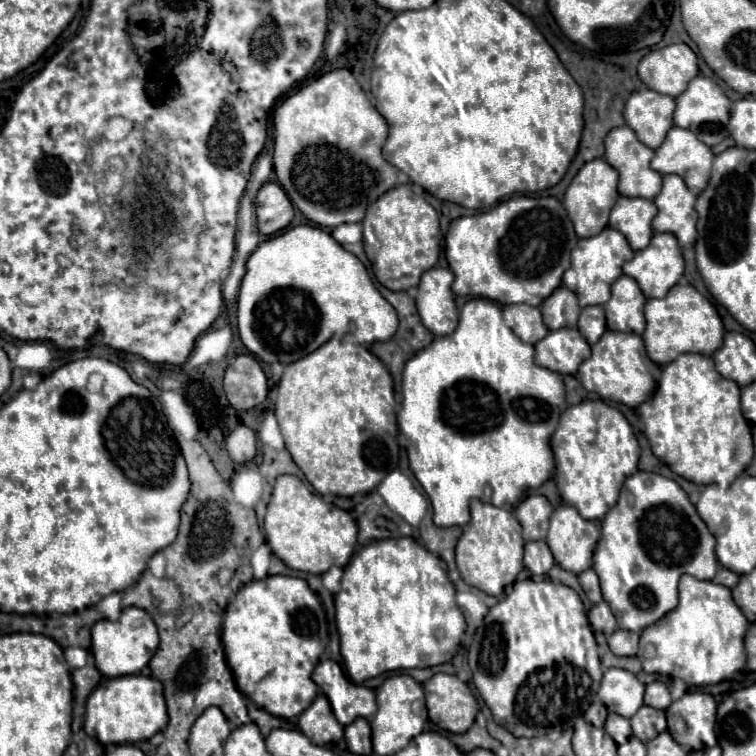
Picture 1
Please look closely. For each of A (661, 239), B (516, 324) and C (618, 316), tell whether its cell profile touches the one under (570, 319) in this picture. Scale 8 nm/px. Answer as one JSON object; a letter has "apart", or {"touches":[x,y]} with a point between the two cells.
{"A":"apart","B":{"touches":[543,320]},"C":"apart"}

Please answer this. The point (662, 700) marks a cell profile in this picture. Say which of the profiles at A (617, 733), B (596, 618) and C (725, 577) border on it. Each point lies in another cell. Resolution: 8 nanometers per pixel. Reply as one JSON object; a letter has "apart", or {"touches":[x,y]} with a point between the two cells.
{"A":"apart","B":"apart","C":"apart"}

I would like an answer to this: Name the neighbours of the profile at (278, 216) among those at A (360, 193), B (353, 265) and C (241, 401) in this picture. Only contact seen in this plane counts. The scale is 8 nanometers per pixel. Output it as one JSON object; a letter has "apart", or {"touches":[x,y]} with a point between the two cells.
{"A":{"touches":[287,195]},"B":{"touches":[276,233]},"C":"apart"}

